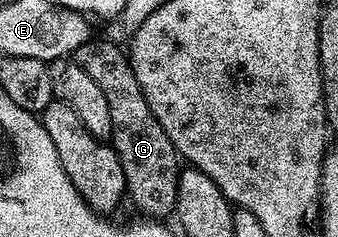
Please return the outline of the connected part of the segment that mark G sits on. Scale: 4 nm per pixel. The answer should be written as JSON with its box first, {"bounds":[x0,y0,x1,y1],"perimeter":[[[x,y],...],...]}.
{"bounds":[73,40,181,220],"perimeter":[[[92,40],[87,42],[80,50],[76,50],[73,60],[97,80],[97,85],[101,87],[101,92],[105,92],[105,100],[109,100],[109,116],[113,119],[111,129],[110,145],[114,146],[117,156],[121,160],[121,168],[125,172],[127,181],[126,197],[131,198],[131,202],[140,210],[140,215],[146,216],[151,220],[166,219],[166,214],[170,215],[175,208],[177,200],[177,188],[179,187],[179,171],[181,169],[181,159],[175,145],[165,136],[165,128],[153,116],[149,104],[145,100],[145,92],[141,92],[141,84],[137,84],[137,76],[133,76],[131,59],[128,51],[123,50],[115,42],[98,42]]]}

